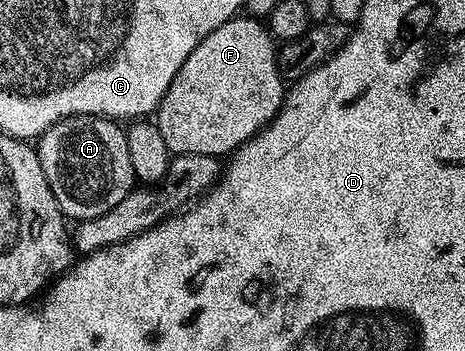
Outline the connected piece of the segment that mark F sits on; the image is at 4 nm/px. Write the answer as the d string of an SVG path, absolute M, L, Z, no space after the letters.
M235 17L220 25L220 29L208 33L208 37L188 53L188 61L180 65L180 73L172 77L172 85L168 85L168 93L164 93L156 112L156 122L171 156L200 153L226 157L277 117L287 90L278 67L276 40L270 34L269 26L253 17Z

